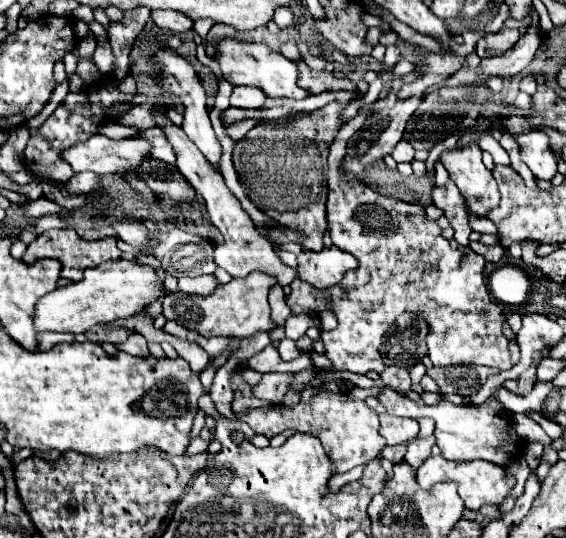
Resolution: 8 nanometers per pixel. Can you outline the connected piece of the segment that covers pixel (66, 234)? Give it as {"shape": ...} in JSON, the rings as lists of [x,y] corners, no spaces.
{"shape":[[[50,229],[42,235],[38,235],[26,249],[22,261],[26,265],[36,263],[38,259],[58,259],[60,263],[64,263],[64,269],[68,273],[68,277],[72,277],[72,281],[78,281],[82,277],[82,271],[86,267],[94,267],[100,265],[104,261],[112,261],[112,259],[120,259],[122,251],[116,245],[114,237],[106,237],[106,239],[98,239],[98,241],[86,241],[82,239],[74,229]]]}

